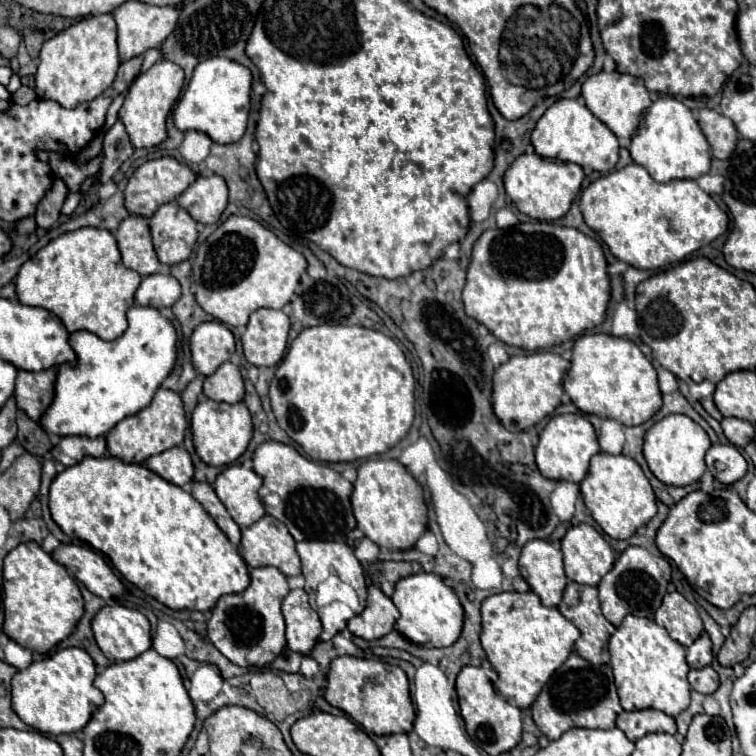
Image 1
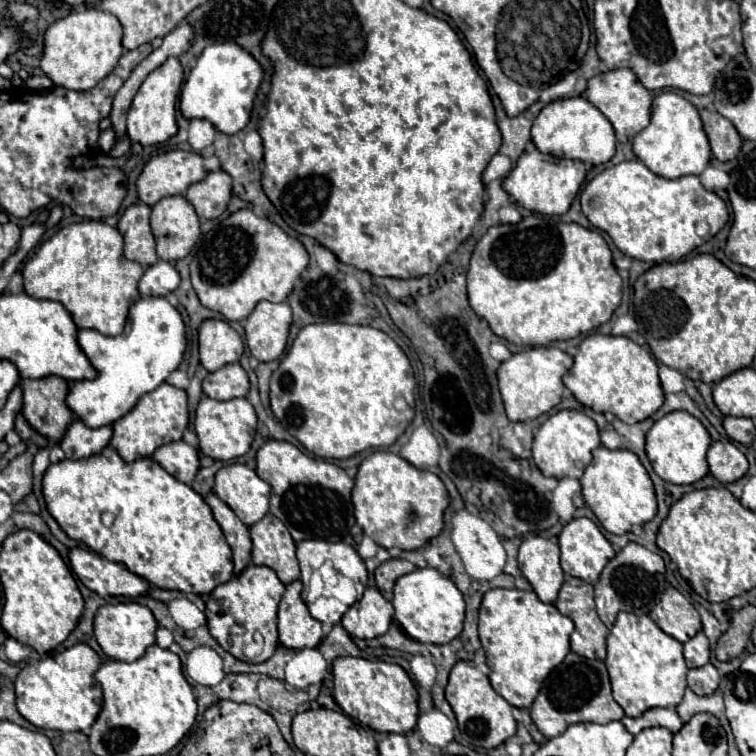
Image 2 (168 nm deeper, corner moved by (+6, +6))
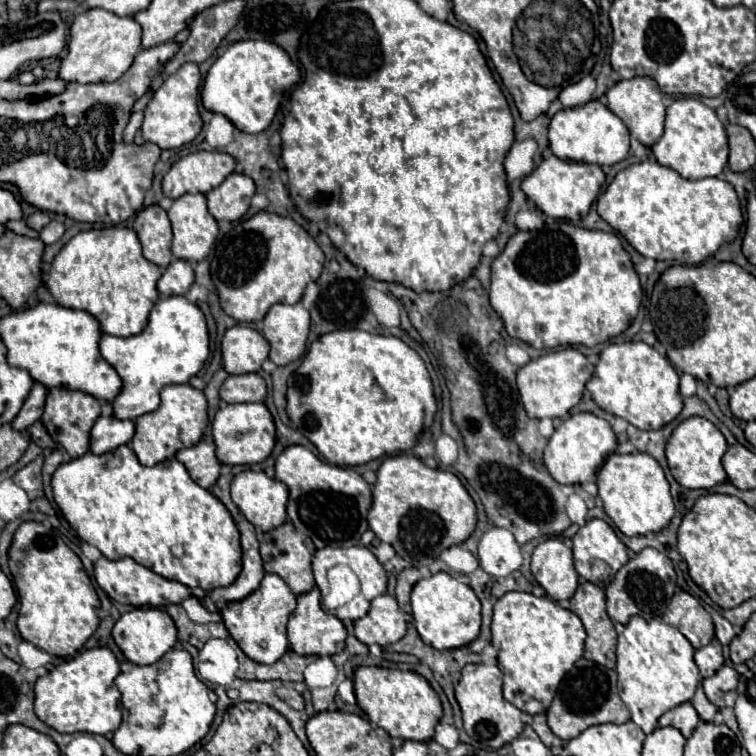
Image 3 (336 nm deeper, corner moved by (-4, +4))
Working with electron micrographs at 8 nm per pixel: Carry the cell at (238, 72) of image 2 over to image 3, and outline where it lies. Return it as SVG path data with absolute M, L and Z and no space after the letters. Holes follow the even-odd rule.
M235 42L215 60L205 76L201 100L207 110L227 116L241 132L257 134L269 128L284 93L300 81L301 70L281 46L275 46L275 42Z

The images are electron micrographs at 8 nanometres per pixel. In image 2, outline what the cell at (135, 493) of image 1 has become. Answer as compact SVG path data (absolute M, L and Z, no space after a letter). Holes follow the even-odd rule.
M105 446L99 454L89 458L61 460L47 468L43 476L43 496L49 514L69 538L87 544L111 562L125 564L129 572L141 576L151 586L189 594L209 594L215 586L233 578L233 552L203 496L169 476L151 458L125 462L113 446Z

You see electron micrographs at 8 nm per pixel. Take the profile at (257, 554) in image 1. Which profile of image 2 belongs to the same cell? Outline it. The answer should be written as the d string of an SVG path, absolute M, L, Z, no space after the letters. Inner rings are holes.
M265 514L259 522L249 526L249 536L253 540L253 564L273 568L283 584L289 584L299 578L295 542L285 524L277 520L277 516Z

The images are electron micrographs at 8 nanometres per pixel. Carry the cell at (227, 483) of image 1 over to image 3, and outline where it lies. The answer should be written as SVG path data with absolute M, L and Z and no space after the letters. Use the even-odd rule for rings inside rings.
M245 470L231 482L231 498L257 532L279 528L287 520L289 490L265 472Z

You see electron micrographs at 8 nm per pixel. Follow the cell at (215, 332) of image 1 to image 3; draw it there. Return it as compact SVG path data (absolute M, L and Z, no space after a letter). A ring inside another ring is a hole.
M237 324L225 332L221 352L223 368L229 374L259 372L263 360L269 356L269 342L261 332Z

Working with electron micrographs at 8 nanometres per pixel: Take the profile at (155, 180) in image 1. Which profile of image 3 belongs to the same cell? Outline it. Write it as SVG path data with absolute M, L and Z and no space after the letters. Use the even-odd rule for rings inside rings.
M193 152L171 166L163 178L163 192L173 200L187 192L207 194L235 172L235 168L235 158L225 152Z

